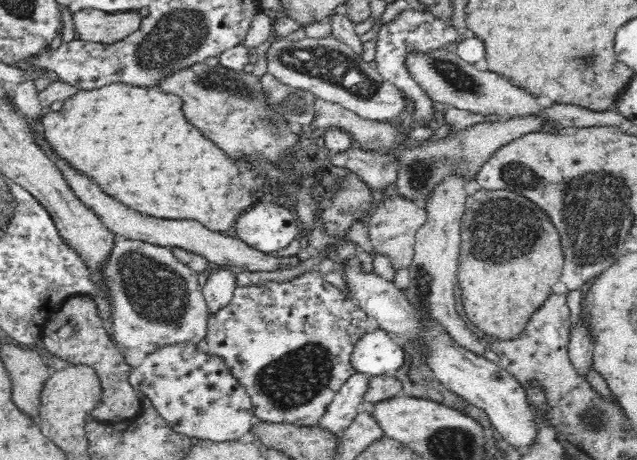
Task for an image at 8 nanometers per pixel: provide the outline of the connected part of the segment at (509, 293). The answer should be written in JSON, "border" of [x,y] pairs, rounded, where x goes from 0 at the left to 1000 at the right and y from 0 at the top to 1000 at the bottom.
{"border":[[[758,409],[735,426],[724,496],[725,535],[721,543],[717,613],[727,641],[730,685],[758,724],[777,733],[777,741],[805,743],[826,717],[827,702],[837,693],[837,680],[863,648],[868,620],[882,600],[887,559],[881,541],[878,502],[865,485],[862,467],[826,424],[812,422],[804,413]]]}

